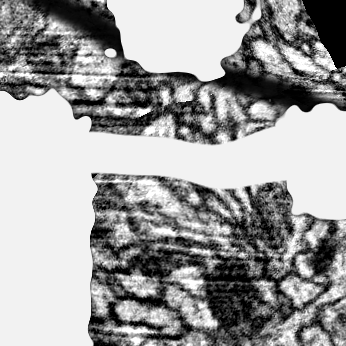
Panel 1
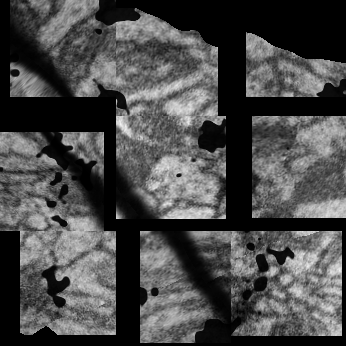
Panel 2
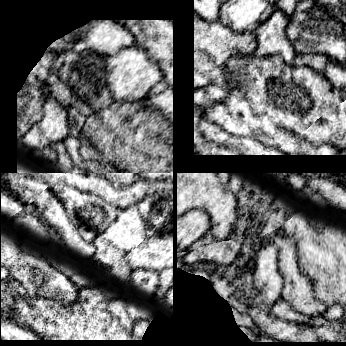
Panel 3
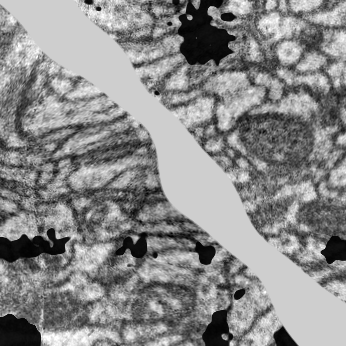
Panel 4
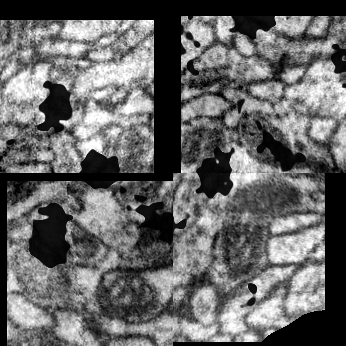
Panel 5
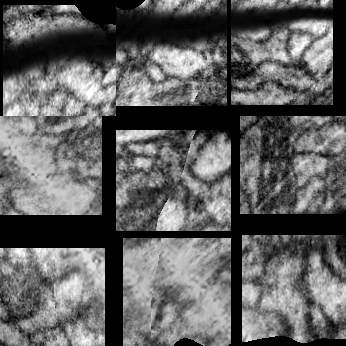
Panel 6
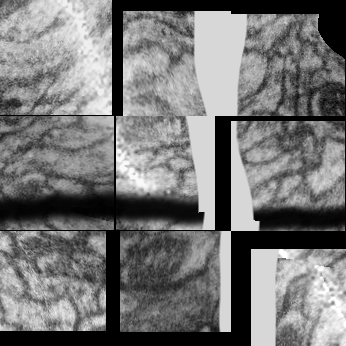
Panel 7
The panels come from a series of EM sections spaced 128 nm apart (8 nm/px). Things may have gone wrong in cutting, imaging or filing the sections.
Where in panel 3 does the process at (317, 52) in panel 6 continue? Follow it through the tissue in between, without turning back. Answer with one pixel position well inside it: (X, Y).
(54, 124)

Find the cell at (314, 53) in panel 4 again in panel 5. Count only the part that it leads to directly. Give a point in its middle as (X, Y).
(291, 76)

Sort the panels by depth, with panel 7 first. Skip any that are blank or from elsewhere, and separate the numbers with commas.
7, 2, 6, 5, 1, 4, 3

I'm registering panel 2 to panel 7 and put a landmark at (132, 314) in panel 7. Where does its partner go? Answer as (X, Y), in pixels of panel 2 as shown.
(161, 96)

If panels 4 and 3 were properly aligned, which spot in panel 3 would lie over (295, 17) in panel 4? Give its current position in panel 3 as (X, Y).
(209, 211)

